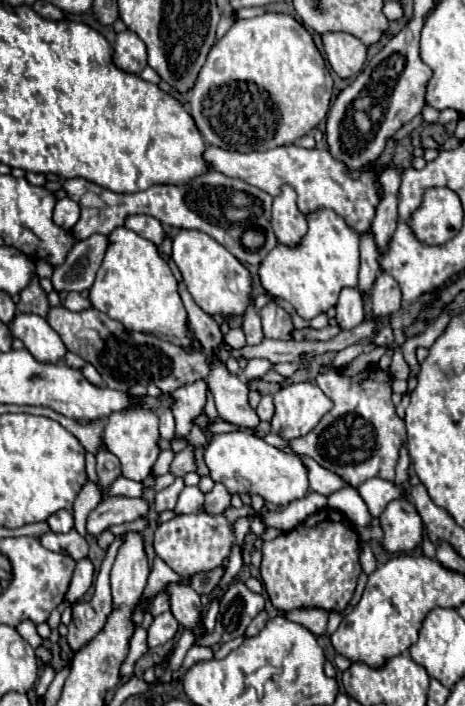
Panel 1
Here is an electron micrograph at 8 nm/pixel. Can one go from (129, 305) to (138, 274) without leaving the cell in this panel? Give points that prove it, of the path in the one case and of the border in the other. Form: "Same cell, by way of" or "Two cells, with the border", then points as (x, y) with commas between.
Same cell, by way of (134, 290)

